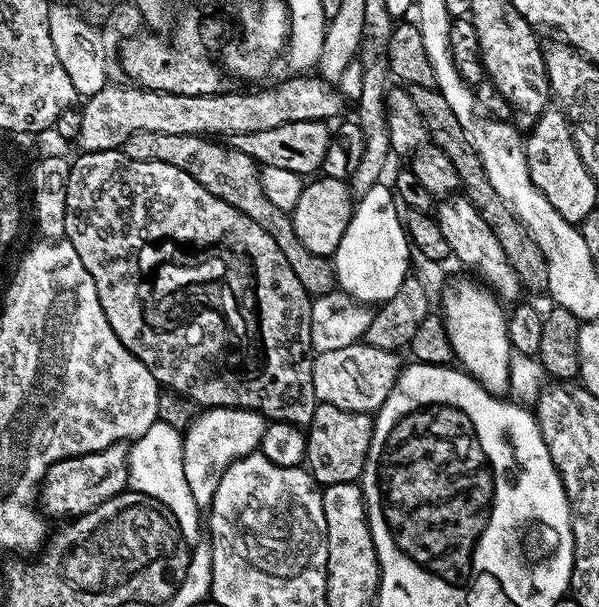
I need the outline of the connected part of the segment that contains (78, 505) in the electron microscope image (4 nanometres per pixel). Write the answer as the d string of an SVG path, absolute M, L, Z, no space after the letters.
M122 443L103 451L68 457L52 465L39 486L39 508L42 514L49 519L81 517L87 511L95 511L99 503L107 503L107 499L126 492L129 489L129 451L130 446Z

